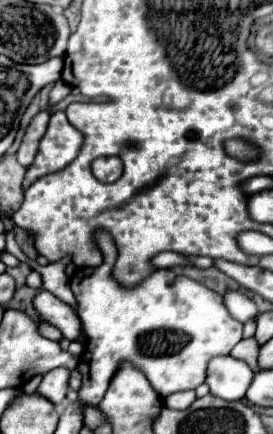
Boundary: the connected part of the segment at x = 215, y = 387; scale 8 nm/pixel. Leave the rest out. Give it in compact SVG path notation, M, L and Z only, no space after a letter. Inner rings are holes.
M218 355L208 361L206 385L210 387L210 393L220 399L244 399L252 377L254 371L248 367L248 363L232 355Z

